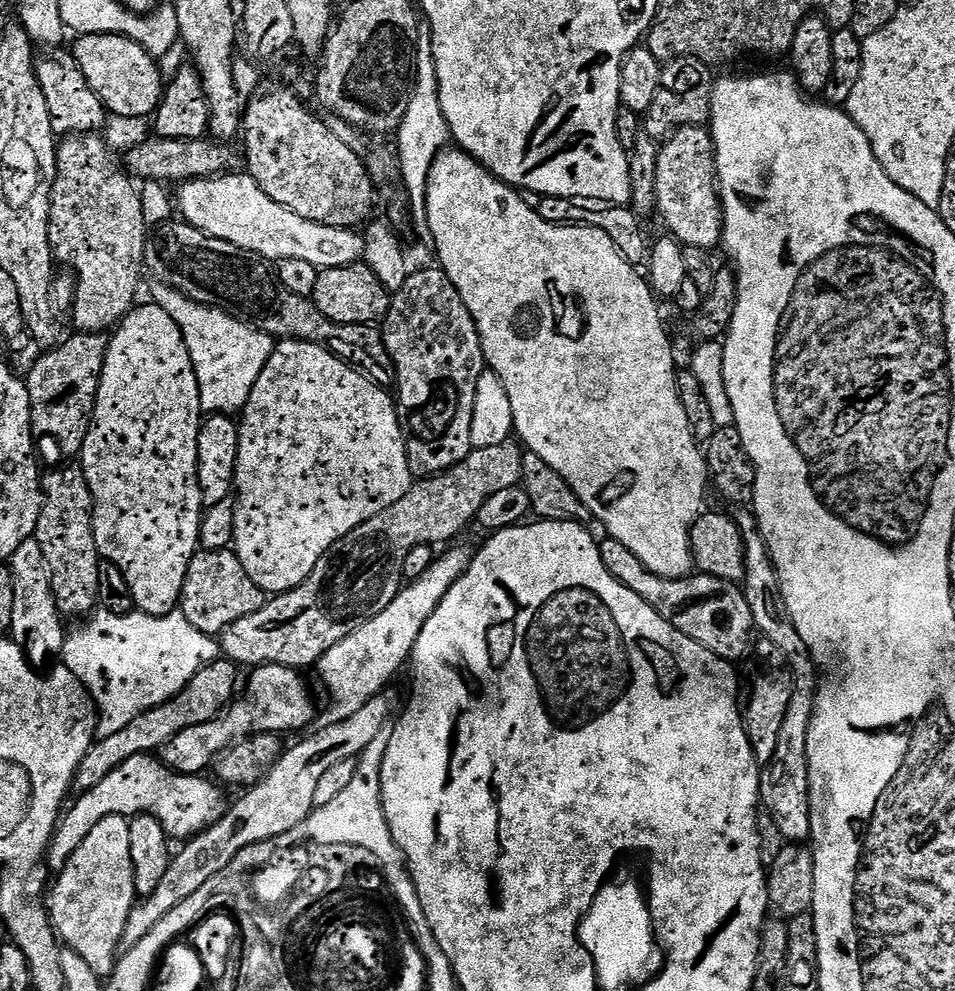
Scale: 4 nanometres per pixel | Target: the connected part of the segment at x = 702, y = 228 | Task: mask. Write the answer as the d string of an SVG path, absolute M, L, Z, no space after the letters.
M686 124L682 128L676 129L675 132L671 133L659 145L659 152L657 154L657 194L655 202L655 211L660 212L660 216L664 219L664 224L667 231L671 234L679 244L683 244L685 248L706 248L709 250L715 249L721 243L722 237L724 235L724 212L720 208L720 198L718 195L718 189L716 186L716 157L712 150L712 134L707 127L698 124Z

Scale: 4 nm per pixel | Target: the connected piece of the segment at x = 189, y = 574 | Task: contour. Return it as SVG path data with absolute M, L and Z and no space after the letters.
M219 548L213 552L197 551L186 570L186 582L180 591L179 611L202 634L213 638L219 637L238 618L262 610L266 602L266 593L260 589L258 582L246 574L246 566L236 556L235 551Z

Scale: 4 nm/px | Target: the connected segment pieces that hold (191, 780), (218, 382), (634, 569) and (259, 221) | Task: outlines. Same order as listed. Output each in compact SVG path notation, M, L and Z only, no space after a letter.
M152 754L126 758L122 766L110 770L98 786L80 792L76 805L69 807L61 815L60 823L56 826L56 834L46 853L46 864L53 873L58 874L66 866L68 859L82 846L82 838L102 822L102 818L111 816L127 816L129 818L141 814L157 816L163 824L166 834L173 840L187 842L192 837L203 832L209 824L217 824L226 811L224 804L225 789L219 783L203 775L185 776L183 772L176 772L164 763L163 759Z
M164 280L153 286L151 299L166 310L182 330L198 378L201 411L208 416L243 411L254 383L273 353L275 337L218 306L191 299Z
M604 538L599 541L599 545L606 570L610 570L610 574L614 574L614 578L618 578L626 590L634 590L642 602L651 606L679 632L729 662L736 662L743 654L748 639L754 636L754 625L750 606L739 583L703 574L666 578L651 572L639 558L630 554L630 550L626 550L626 546L622 546L622 542Z
M221 174L215 178L190 180L179 185L178 212L187 223L207 236L234 242L234 246L258 253L269 262L302 258L315 268L337 268L363 261L364 238L351 228L322 226L310 222L297 212L274 202L258 186L254 177L241 174Z

